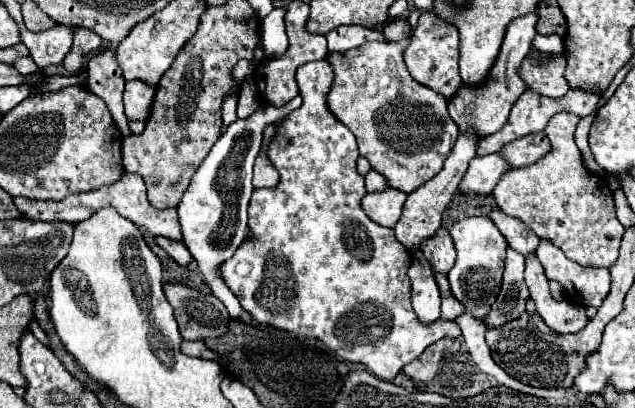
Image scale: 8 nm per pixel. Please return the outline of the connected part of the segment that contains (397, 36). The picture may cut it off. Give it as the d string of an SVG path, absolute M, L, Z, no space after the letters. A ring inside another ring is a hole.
M400 17L400 19L396 19L396 21L386 23L384 29L382 29L382 33L384 33L384 37L386 37L388 41L402 41L402 39L406 39L406 37L412 33L412 29L410 29L408 19L406 19L406 17Z

